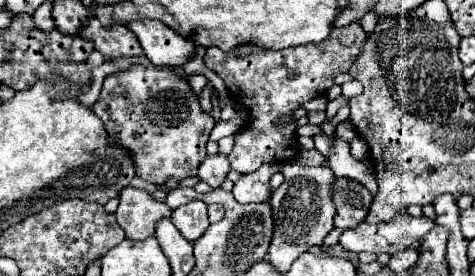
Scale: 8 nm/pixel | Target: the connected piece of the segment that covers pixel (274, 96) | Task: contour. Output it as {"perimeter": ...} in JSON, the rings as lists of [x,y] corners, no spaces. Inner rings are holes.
{"perimeter":[[[353,22],[353,24],[343,26],[343,28],[333,26],[331,34],[319,44],[303,44],[303,46],[295,46],[295,48],[287,48],[287,50],[279,50],[279,52],[253,48],[251,44],[243,44],[239,48],[233,48],[231,52],[223,52],[219,48],[207,48],[205,66],[209,70],[213,70],[225,82],[231,98],[235,96],[235,100],[239,104],[243,104],[249,112],[249,118],[247,118],[249,128],[243,128],[239,134],[235,134],[235,148],[227,156],[231,168],[241,172],[241,174],[249,174],[249,172],[255,172],[263,162],[279,164],[279,162],[295,160],[299,148],[297,148],[297,140],[295,140],[297,120],[293,118],[293,110],[301,108],[311,98],[325,94],[333,86],[333,78],[337,74],[349,72],[353,62],[359,58],[365,40],[367,40],[367,34],[363,32],[361,24]],[[283,116],[289,116],[289,122],[281,122]]]}

